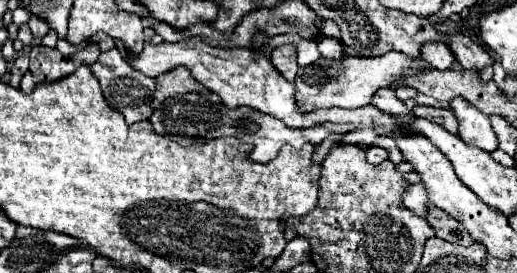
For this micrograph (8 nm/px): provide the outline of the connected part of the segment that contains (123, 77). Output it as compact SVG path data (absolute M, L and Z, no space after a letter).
M111 48L111 50L103 52L99 56L99 60L91 66L91 72L99 80L107 104L111 108L115 108L117 112L121 112L125 116L127 124L135 124L135 122L147 120L151 116L151 112L153 112L151 110L151 100L153 100L153 94L155 94L155 80L149 78L149 76L143 76L137 70L133 70L127 64L127 60L119 54L117 48Z

